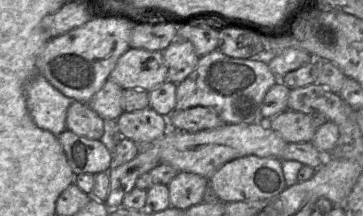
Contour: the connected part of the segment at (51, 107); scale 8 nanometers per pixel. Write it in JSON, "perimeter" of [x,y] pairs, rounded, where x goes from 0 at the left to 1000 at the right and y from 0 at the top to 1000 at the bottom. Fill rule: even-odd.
{"perimeter":[[[110,338],[72,403],[72,481],[94,569],[157,634],[185,602],[182,532],[198,472]]]}

